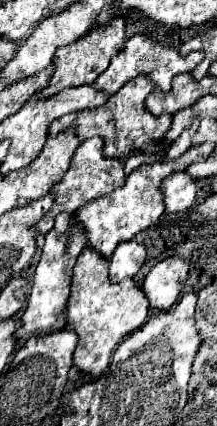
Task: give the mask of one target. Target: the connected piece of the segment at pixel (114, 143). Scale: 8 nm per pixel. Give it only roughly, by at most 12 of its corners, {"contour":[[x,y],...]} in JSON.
{"contour":[[146,77],[122,85],[106,105],[80,111],[80,141],[104,139],[104,157],[154,149],[170,115],[146,113]]}

